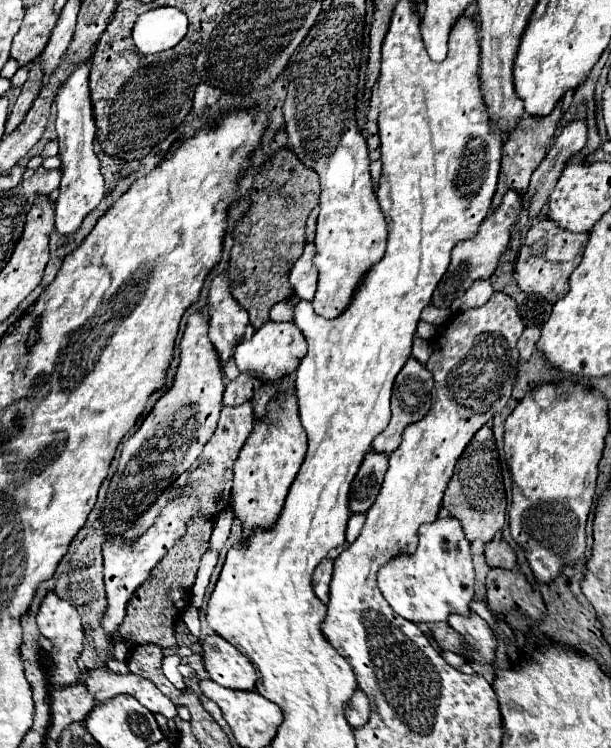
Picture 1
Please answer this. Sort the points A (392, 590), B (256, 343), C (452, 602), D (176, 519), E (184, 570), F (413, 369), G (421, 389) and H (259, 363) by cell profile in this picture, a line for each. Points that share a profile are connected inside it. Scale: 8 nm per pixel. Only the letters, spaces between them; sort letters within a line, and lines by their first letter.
A C
B H
D
E
F G

